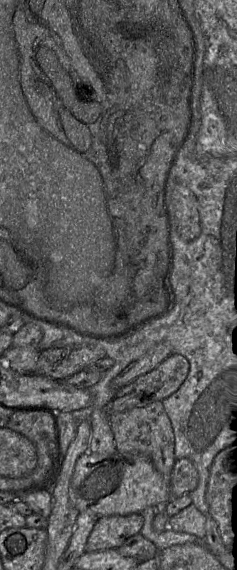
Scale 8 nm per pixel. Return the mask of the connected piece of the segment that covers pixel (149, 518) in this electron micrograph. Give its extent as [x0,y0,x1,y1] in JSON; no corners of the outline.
[140,506,202,551]

